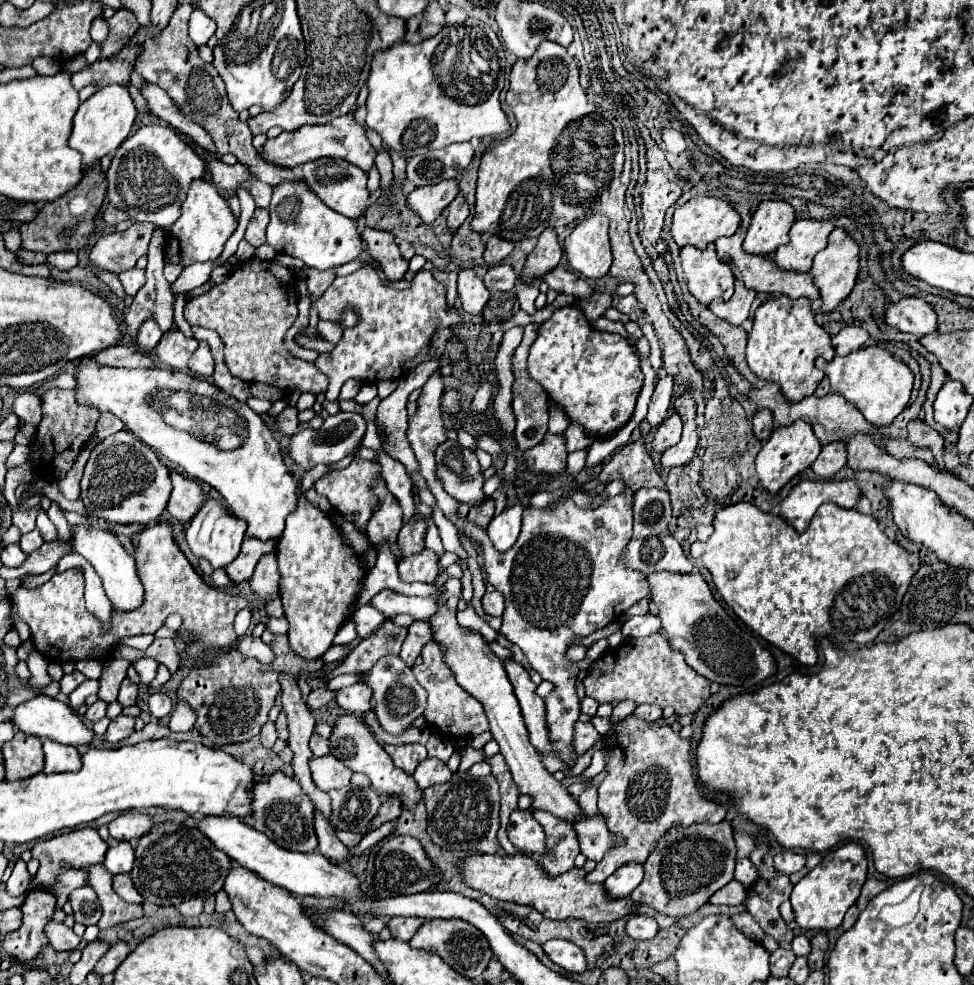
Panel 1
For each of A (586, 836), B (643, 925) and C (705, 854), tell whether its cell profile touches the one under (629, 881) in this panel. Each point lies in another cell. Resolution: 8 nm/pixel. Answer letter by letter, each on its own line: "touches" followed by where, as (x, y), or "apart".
A: apart
B: apart
C: touches (640, 880)

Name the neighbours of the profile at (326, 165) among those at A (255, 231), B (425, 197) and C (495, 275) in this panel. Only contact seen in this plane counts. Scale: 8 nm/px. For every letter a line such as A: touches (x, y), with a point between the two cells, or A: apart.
A: apart
B: apart
C: apart

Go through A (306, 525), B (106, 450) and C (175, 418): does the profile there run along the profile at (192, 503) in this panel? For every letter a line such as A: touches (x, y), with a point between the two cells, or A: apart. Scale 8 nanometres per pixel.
A: apart
B: touches (171, 490)
C: touches (188, 476)

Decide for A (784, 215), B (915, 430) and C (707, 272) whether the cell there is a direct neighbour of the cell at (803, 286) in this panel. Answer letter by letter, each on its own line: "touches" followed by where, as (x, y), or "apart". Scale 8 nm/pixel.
A: touches (751, 253)
B: apart
C: touches (723, 261)

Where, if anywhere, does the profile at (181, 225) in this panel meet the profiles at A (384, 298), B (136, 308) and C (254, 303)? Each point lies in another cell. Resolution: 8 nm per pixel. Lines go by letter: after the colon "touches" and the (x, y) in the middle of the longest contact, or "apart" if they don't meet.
A: apart
B: touches (163, 247)
C: apart

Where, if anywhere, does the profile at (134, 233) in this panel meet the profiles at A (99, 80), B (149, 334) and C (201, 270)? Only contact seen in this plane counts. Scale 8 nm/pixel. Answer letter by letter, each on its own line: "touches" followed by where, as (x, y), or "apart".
A: apart
B: apart
C: apart

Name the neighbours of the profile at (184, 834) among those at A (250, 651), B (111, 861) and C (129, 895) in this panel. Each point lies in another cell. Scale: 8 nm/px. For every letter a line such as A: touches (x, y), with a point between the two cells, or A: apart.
A: apart
B: touches (134, 858)
C: touches (136, 889)

